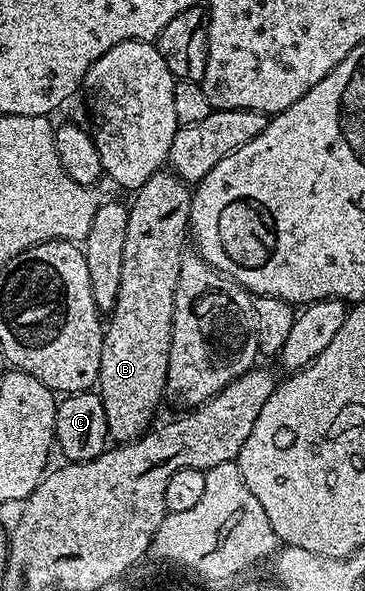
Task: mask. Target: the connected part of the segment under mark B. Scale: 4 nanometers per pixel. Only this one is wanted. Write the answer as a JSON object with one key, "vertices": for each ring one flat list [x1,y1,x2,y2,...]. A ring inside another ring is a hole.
{"vertices":[[161,169,148,177,133,196,134,203,129,204,120,293,104,327,96,384,102,396,104,417,108,417,110,439,118,445,133,443,151,430,154,410,162,395,167,394,176,277,180,277,182,246,188,243,191,194,191,188,172,170]]}

